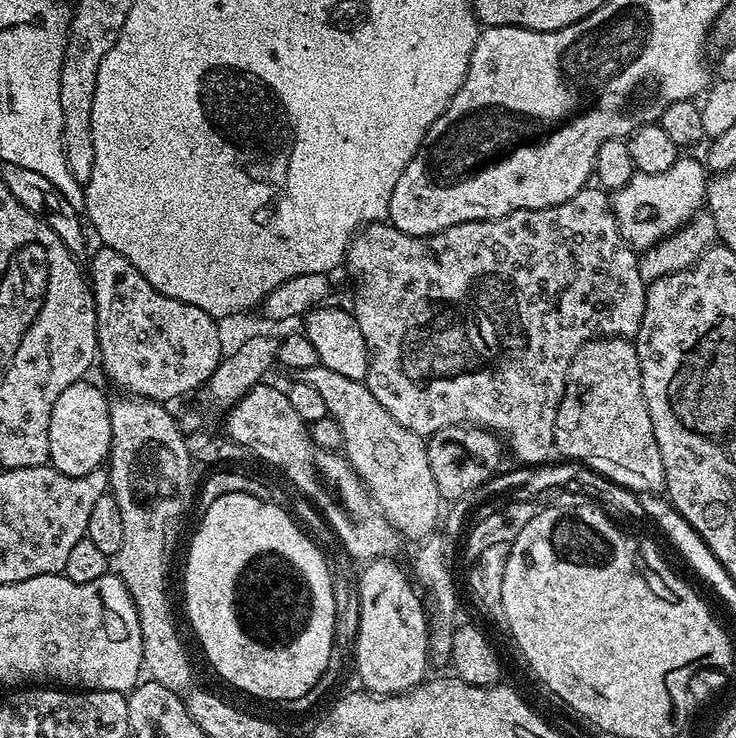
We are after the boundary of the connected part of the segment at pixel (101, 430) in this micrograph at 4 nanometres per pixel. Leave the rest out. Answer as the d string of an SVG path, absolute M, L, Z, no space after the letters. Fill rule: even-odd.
M85 378L74 382L74 386L66 386L66 390L62 390L62 394L58 394L58 402L54 402L54 410L50 410L50 454L48 455L51 467L58 469L62 474L67 476L81 476L82 474L90 474L95 468L101 467L108 459L108 452L112 448L112 427L110 426L110 403L109 397L104 397L104 392L96 384L91 384L91 379Z

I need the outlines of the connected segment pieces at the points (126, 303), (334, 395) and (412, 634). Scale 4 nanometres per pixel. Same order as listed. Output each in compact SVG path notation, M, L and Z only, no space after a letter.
M97 247L97 252L92 256L92 266L87 269L87 276L92 285L92 297L96 303L96 337L98 338L98 364L104 367L104 372L120 387L121 393L130 396L145 396L147 400L159 400L161 402L169 402L168 400L176 400L179 396L184 396L187 392L192 392L195 388L203 389L207 385L208 380L214 374L214 370L218 370L222 359L222 351L220 352L220 328L217 317L206 314L206 310L198 310L198 306L190 306L186 302L178 302L178 298L170 298L166 294L162 294L158 290L154 290L154 286L150 286L150 282L146 282L146 278L142 278L142 274L138 274L138 270L134 270L134 266L126 258L122 258L122 254L118 254L118 250L110 250L109 248Z
M316 365L294 374L318 390L328 413L339 424L343 434L343 455L359 474L369 496L383 516L394 525L403 539L419 542L433 535L440 524L442 497L430 471L428 446L425 437L414 434L400 422L372 394L361 380L346 378L329 367Z
M377 558L375 560L369 560L369 561L367 561L367 563L365 563L363 565L363 567L361 567L364 569L362 569L360 572L360 580L357 579L355 581L356 595L359 596L359 598L360 598L360 621L358 622L358 634L356 635L356 646L354 649L354 657L356 656L356 672L358 675L360 675L361 682L364 683L361 685L363 685L363 687L365 689L367 689L367 691L369 691L377 696L397 696L400 692L408 692L408 691L410 691L411 688L416 688L416 687L418 687L418 685L423 684L426 677L429 675L428 664L430 665L430 653L428 650L428 621L430 619L430 616L429 616L429 613L426 611L426 604L425 604L425 601L422 599L422 596L421 596L422 601L420 601L420 596L418 593L416 593L415 586L412 585L410 581L408 581L407 574L404 573L403 570L400 569L399 566L395 564L396 562L397 561L395 559L392 559L392 558Z

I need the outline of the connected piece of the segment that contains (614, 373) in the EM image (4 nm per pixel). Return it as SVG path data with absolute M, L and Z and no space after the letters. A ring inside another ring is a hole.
M606 336L603 338L593 338L587 340L578 350L578 354L574 354L574 358L570 362L570 370L568 371L568 381L564 387L562 394L562 402L558 406L558 418L554 426L554 445L555 451L560 452L561 457L567 458L569 461L583 465L586 468L591 468L593 471L604 476L614 483L620 484L624 488L637 494L644 492L656 492L652 494L660 494L665 491L666 485L664 482L664 467L662 466L662 454L658 450L658 438L654 438L654 426L650 422L650 410L646 406L646 398L642 390L642 374L640 373L640 363L638 362L638 354L636 353L636 345L631 339L623 336Z

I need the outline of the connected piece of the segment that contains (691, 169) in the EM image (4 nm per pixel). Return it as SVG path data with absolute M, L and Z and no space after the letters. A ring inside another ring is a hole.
M692 154L677 155L674 166L662 174L646 174L635 171L626 186L615 189L610 199L614 218L622 238L633 249L652 248L660 240L665 240L672 232L677 232L701 211L706 200L709 177L706 168Z

